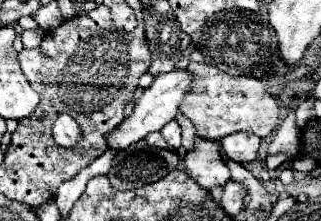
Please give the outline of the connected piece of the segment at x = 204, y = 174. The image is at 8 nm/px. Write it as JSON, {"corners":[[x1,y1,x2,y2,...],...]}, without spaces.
{"corners":[[197,138,195,148,185,154,185,168,187,174,207,192,215,186,223,186,229,182,229,168,221,158,219,144,215,140]]}

